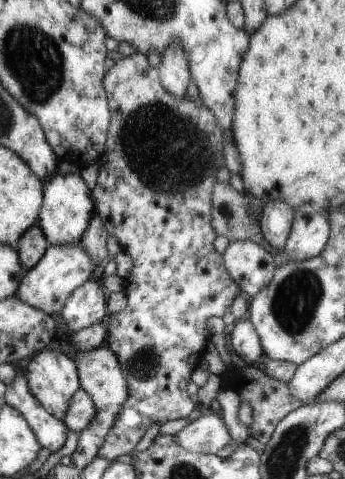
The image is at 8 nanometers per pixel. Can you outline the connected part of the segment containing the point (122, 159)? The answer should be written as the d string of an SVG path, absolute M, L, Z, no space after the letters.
M135 51L133 54L115 61L112 67L105 71L102 83L102 90L105 92L109 107L109 124L105 139L105 151L101 153L98 176L94 188L91 190L91 198L95 207L94 213L100 218L106 233L116 237L120 249L130 257L133 263L128 277L124 279L125 284L122 289L126 305L120 312L109 315L108 330L105 333L106 341L104 342L104 345L116 356L128 388L126 399L113 419L96 455L111 462L116 456L132 451L152 423L161 425L166 421L187 417L192 409L198 407L188 398L186 383L189 379L197 377L196 369L209 339L206 320L212 316L221 317L224 312L228 311L232 300L239 293L239 289L226 271L222 256L216 253L212 246L212 241L216 236L211 226L212 184L215 182L216 171L224 166L221 147L227 134L217 124L213 113L201 103L200 98L195 101L191 101L186 95L184 98L173 98L160 83L157 69L148 64L144 53Z

